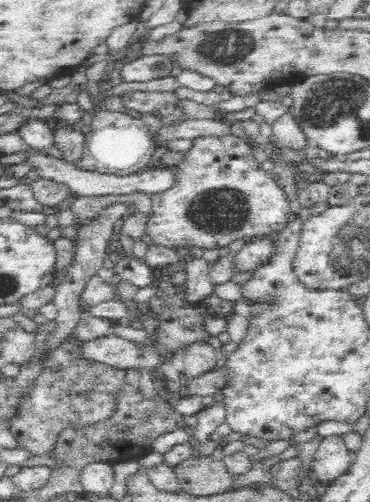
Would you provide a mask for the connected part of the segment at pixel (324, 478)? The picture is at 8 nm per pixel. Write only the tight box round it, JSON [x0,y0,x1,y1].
[312,435,354,485]

